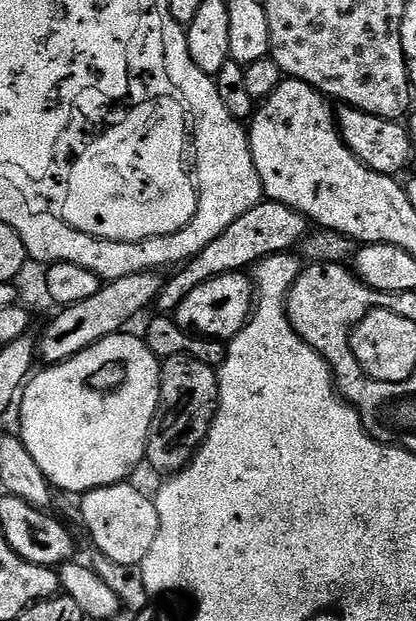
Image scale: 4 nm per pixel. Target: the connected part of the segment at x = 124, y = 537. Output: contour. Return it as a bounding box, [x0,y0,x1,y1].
[81,481,160,567]

